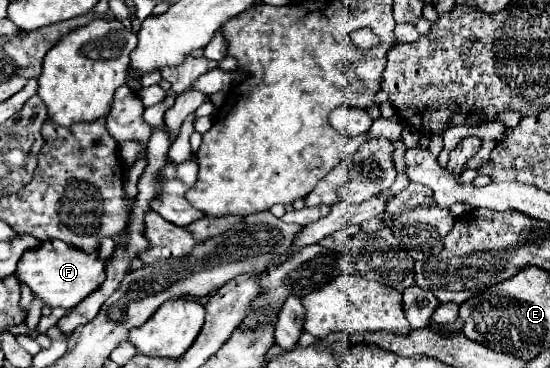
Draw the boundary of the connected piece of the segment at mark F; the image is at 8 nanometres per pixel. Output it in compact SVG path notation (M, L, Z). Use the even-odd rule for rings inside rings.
M58 239L42 243L38 249L24 253L18 261L16 275L20 281L28 283L34 295L38 295L50 307L74 307L84 297L94 293L106 279L106 263L98 251L84 253L72 245L66 245Z

